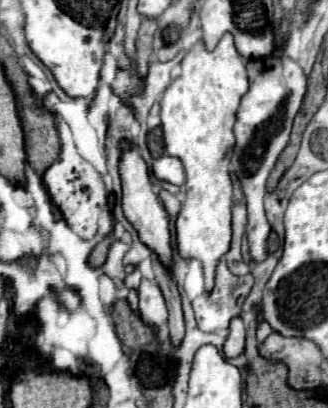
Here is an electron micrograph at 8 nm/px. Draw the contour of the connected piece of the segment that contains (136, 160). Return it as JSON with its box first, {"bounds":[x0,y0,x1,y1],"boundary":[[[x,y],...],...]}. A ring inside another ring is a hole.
{"bounds":[120,145,172,267],"boundary":[[[132,145],[122,147],[122,161],[120,161],[120,177],[122,177],[122,209],[126,219],[134,225],[138,231],[142,243],[146,243],[160,261],[170,267],[172,263],[172,249],[170,249],[170,231],[168,231],[168,213],[160,201],[160,197],[154,193],[150,185],[150,175],[144,159]]]}

